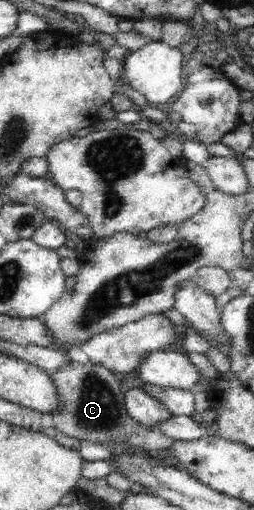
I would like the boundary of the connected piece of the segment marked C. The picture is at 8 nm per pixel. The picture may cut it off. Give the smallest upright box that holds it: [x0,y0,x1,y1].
[47,361,175,449]

